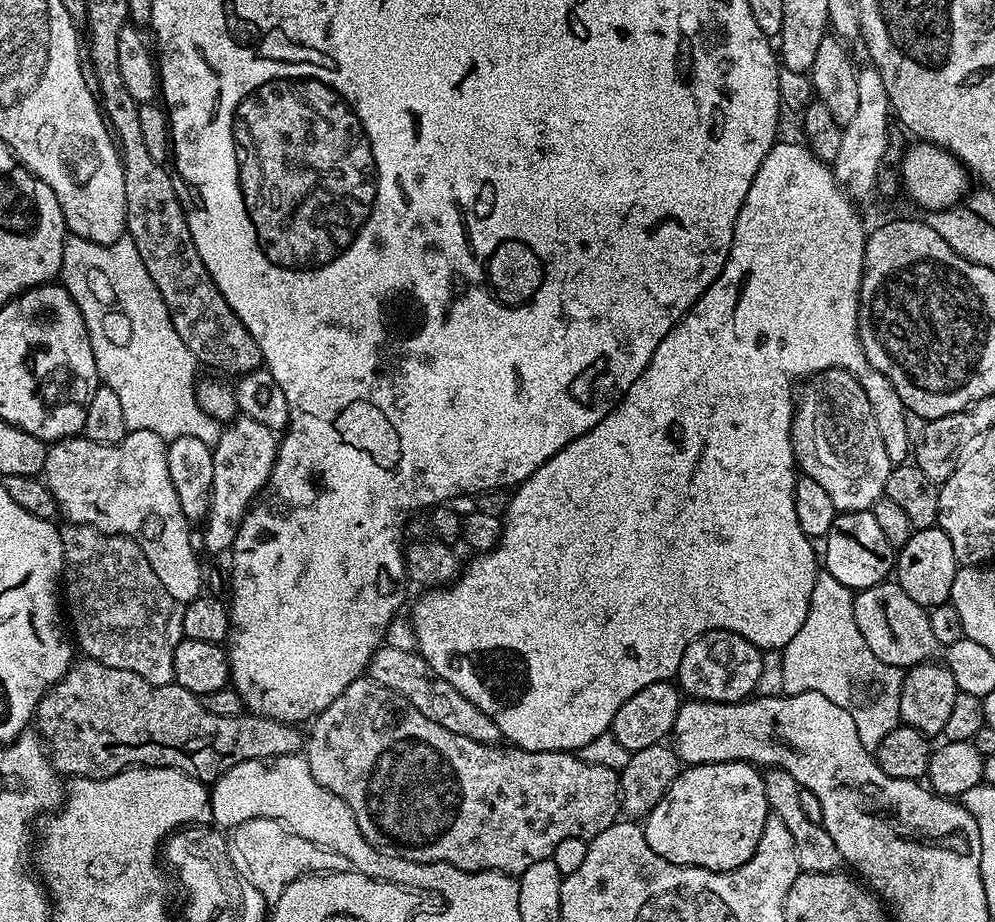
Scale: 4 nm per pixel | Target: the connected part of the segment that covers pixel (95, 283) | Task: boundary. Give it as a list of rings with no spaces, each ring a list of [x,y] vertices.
[[[125,234],[112,244],[95,244],[83,240],[81,236],[69,235],[64,241],[59,279],[74,298],[78,310],[82,310],[82,318],[90,334],[90,346],[94,350],[96,375],[118,394],[129,429],[154,430],[154,434],[161,436],[165,442],[185,436],[199,438],[213,446],[219,444],[221,421],[215,420],[206,410],[202,410],[202,406],[198,406],[198,361],[190,354],[186,342],[178,338],[178,330],[174,330],[174,322],[170,322],[166,302],[162,302],[158,286],[154,286],[150,274],[146,274],[146,266],[131,236]]]

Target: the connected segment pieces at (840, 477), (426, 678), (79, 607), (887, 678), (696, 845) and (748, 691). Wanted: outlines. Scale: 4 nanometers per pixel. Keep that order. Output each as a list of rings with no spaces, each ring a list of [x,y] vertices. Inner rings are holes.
[[[841,368],[817,372],[807,377],[805,384],[808,385],[801,392],[799,389],[792,413],[792,454],[799,471],[814,478],[814,482],[830,494],[830,502],[834,502],[837,513],[867,512],[884,495],[886,478],[894,467],[892,459],[886,454],[886,442],[882,442],[882,434],[878,434],[878,422],[874,422],[870,398],[866,398],[866,390],[862,390],[858,381]]]
[[[382,646],[370,658],[366,676],[378,686],[406,698],[406,702],[410,702],[418,714],[426,714],[430,722],[438,722],[438,726],[446,726],[446,730],[454,730],[454,734],[462,734],[462,738],[493,746],[501,743],[502,737],[496,723],[486,718],[486,714],[482,714],[482,710],[478,710],[470,698],[458,694],[458,690],[454,690],[446,678],[438,678],[438,674],[434,674],[434,670],[417,651]]]
[[[73,524],[67,530],[69,532],[63,533],[62,600],[66,605],[67,619],[68,616],[72,619],[70,632],[79,651],[81,648],[89,660],[114,666],[114,670],[130,670],[130,674],[138,674],[138,678],[151,684],[173,683],[174,650],[184,639],[184,605],[170,595],[170,590],[166,590],[162,582],[158,582],[158,574],[154,574],[150,562],[146,562],[146,554],[142,554],[136,540],[99,532],[88,524]]]
[[[827,570],[821,571],[814,582],[814,594],[810,594],[810,610],[806,610],[806,622],[802,622],[802,627],[798,630],[798,634],[794,634],[794,638],[790,638],[788,644],[783,645],[782,651],[782,686],[785,693],[790,697],[800,696],[803,692],[817,692],[820,696],[825,696],[830,703],[833,704],[833,709],[839,710],[843,715],[854,718],[854,726],[858,726],[858,738],[862,738],[862,746],[866,746],[870,750],[875,750],[882,742],[882,738],[886,738],[886,734],[890,734],[890,730],[901,727],[900,719],[900,691],[902,690],[902,682],[904,681],[904,672],[892,665],[886,665],[881,659],[876,658],[870,647],[866,644],[862,633],[858,630],[858,624],[854,620],[854,592],[853,589],[847,588],[838,582],[838,578],[834,578]]]
[[[731,760],[685,767],[674,778],[658,806],[650,810],[642,827],[650,850],[666,858],[666,862],[685,864],[688,868],[704,868],[707,872],[729,872],[745,864],[754,854],[769,815],[768,791],[764,788],[763,775],[745,761]]]
[[[716,628],[712,632],[694,638],[682,654],[678,684],[693,700],[723,702],[736,706],[755,693],[758,673],[762,671],[764,652],[746,638],[733,632]]]

